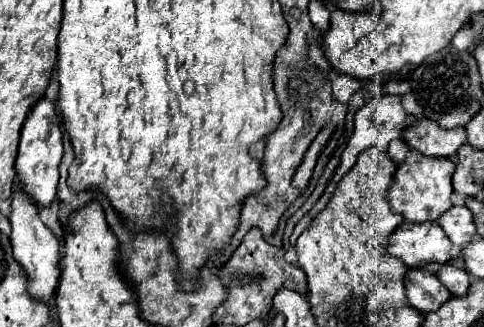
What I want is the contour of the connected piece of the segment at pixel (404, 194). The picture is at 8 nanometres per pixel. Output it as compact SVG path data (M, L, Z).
M414 149L406 153L406 159L400 163L394 175L392 189L388 191L388 203L396 213L400 213L410 223L424 223L424 221L438 221L444 211L452 207L452 173L456 163L444 157L426 157L416 153Z

